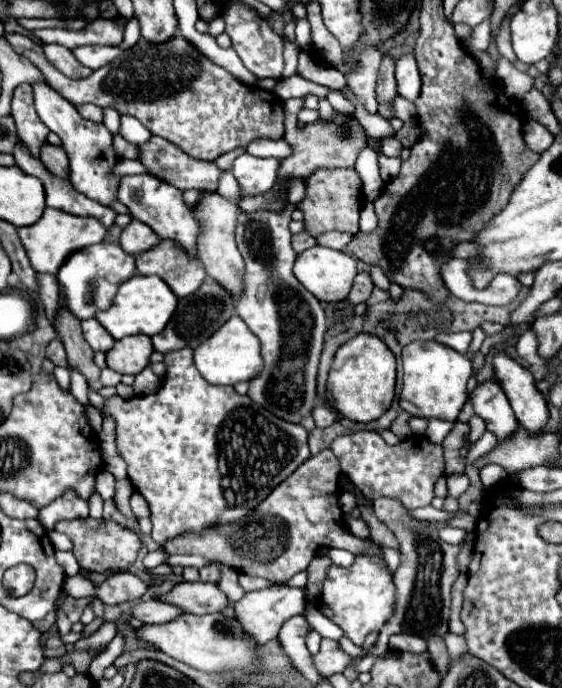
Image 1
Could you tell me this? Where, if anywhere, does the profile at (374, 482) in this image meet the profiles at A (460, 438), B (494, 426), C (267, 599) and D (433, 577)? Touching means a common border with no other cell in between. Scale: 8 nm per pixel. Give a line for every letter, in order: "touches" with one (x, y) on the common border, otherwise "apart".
A: touches (444, 459)
B: apart
C: apart
D: touches (393, 498)

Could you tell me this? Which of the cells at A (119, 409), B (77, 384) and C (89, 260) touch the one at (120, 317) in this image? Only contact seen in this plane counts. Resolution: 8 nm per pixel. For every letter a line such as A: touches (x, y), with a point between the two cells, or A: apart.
A: apart
B: apart
C: touches (115, 296)

